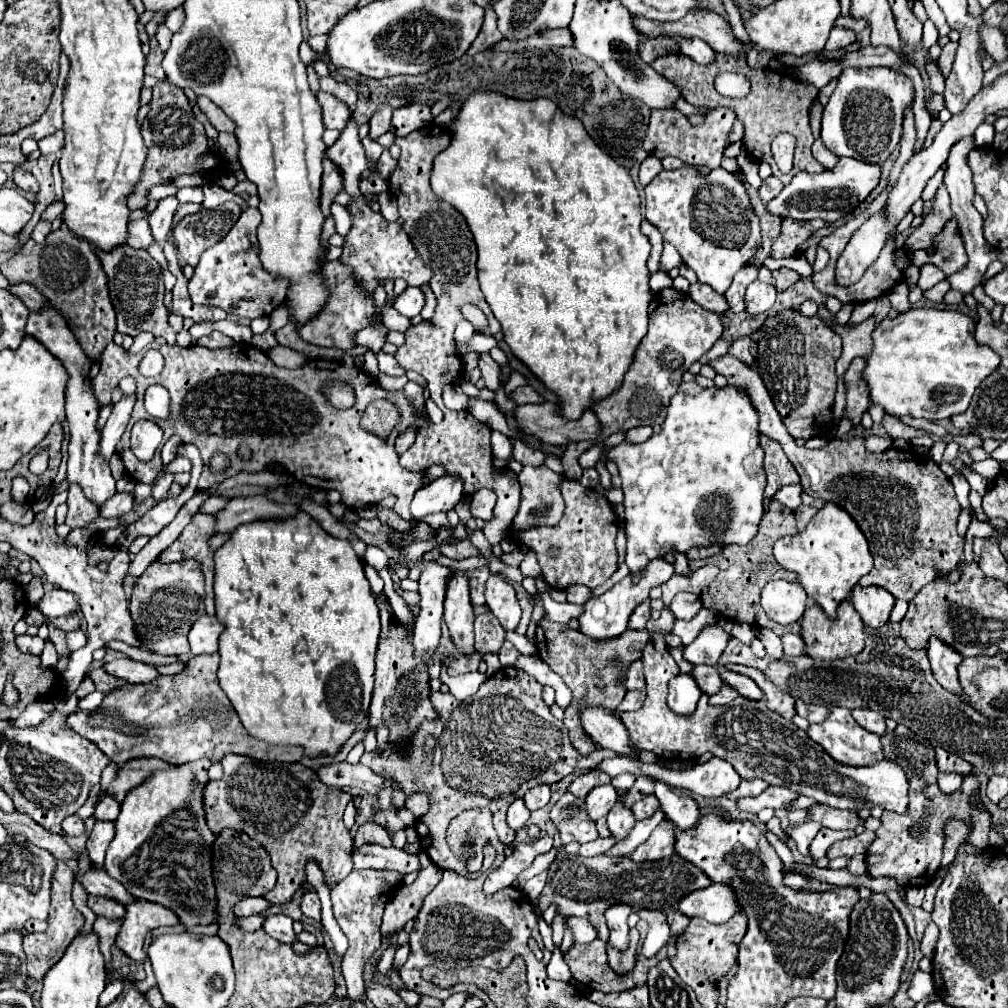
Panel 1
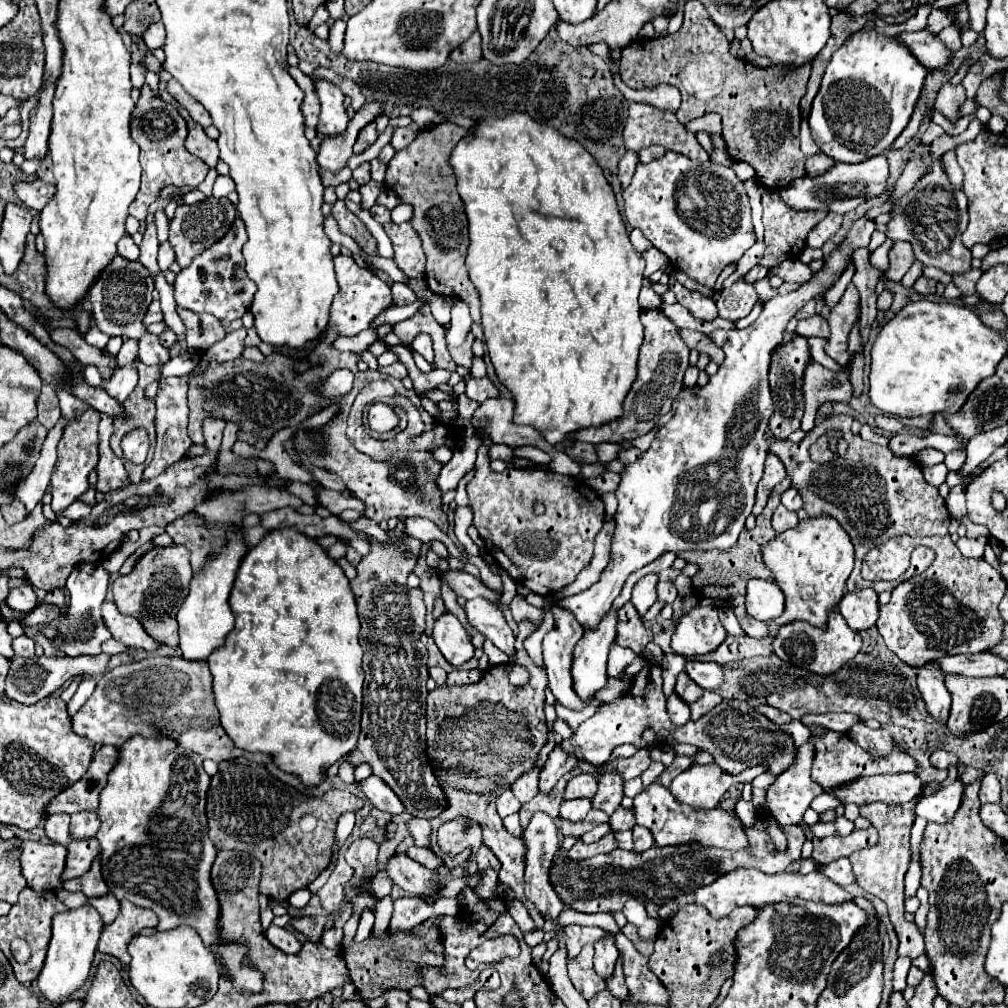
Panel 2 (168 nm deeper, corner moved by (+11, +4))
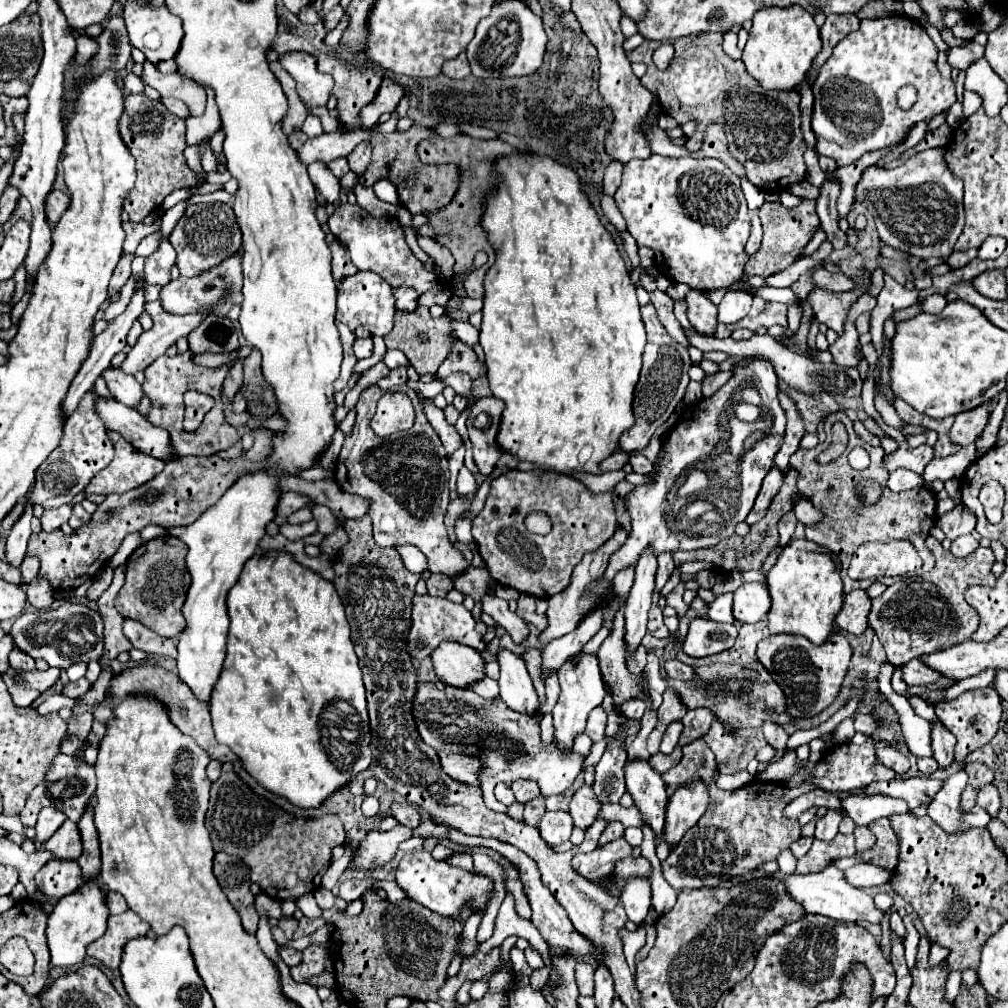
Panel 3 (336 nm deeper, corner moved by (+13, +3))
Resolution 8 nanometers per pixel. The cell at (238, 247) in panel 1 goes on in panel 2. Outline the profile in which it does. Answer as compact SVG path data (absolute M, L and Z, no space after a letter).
M237 218L223 240L219 240L209 250L199 254L191 262L191 266L183 268L177 274L173 282L173 288L175 288L173 296L177 306L187 308L191 312L209 312L223 322L241 318L249 310L253 302L253 294L255 294L255 284L247 280L243 254L241 254L241 248L245 242L247 242L247 232L243 228L241 218Z

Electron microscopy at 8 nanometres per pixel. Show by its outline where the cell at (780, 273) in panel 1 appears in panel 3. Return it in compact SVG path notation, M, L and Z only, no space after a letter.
M817 269L811 273L813 285L825 291L851 291L853 283L843 273L829 273L825 269Z

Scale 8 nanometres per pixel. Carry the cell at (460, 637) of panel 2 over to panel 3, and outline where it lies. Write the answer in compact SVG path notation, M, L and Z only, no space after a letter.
M441 641L431 653L437 679L453 687L469 687L485 677L483 659L477 649L461 645L457 641Z

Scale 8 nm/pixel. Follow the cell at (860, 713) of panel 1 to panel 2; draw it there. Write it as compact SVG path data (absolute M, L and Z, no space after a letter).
M863 722L855 724L847 736L851 736L851 740L855 740L855 744L865 748L871 756L889 756L897 748L893 736L887 730L883 728L871 730Z

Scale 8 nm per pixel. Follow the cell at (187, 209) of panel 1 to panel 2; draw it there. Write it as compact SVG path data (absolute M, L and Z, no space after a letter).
M165 242L159 246L159 256L157 256L157 262L159 262L159 268L165 272L173 262L175 262L175 252L173 248Z

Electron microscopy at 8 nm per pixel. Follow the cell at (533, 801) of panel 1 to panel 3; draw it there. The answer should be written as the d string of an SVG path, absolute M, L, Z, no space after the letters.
M517 779L511 783L511 789L515 793L515 799L519 803L527 803L531 801L533 797L537 797L541 791L537 789L537 783L535 781L529 781L529 779Z

